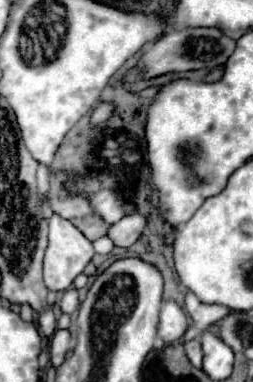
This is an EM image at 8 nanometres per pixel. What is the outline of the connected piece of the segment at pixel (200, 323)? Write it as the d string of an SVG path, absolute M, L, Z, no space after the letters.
M185 290L185 306L187 312L193 318L193 328L189 328L185 332L185 340L197 338L205 328L209 328L213 322L221 320L223 316L227 316L231 310L227 310L225 306L217 306L217 304L203 304L201 300L197 300L195 294L191 294L189 290Z

